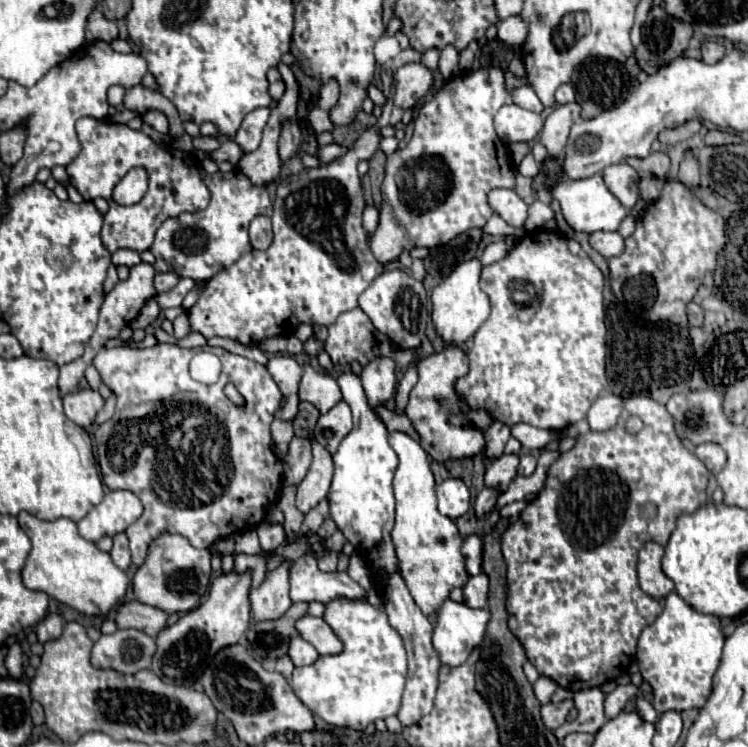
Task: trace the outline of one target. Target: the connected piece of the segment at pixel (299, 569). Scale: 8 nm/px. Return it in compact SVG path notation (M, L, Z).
M305 554L303 558L295 560L289 570L291 580L291 600L319 600L319 602L331 602L337 598L347 600L367 600L367 590L351 580L347 572L321 572L317 568L317 560L311 554Z

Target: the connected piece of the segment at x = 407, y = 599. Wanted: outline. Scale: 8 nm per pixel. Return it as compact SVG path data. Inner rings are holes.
M379 572L377 580L379 580L381 588L383 588L385 612L387 612L389 624L403 638L403 644L405 644L405 650L407 650L407 658L409 658L407 682L405 682L405 690L403 690L401 708L399 708L399 714L397 714L401 726L407 728L411 724L417 724L433 708L433 698L435 698L435 690L437 690L437 672L439 672L441 664L439 664L437 652L433 650L433 644L431 644L433 626L427 620L427 616L423 616L423 612L413 602L413 598L411 598L403 578L399 576L399 572Z

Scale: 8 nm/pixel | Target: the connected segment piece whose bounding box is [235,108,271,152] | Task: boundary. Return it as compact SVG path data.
M257 108L245 116L245 120L235 136L235 142L243 148L243 152L253 152L259 146L261 132L267 124L269 112L271 112L269 108Z

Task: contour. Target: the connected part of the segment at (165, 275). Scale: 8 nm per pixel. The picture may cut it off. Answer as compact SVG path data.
M157 272L155 274L155 290L157 290L157 294L171 290L177 282L179 282L179 276L175 272Z

